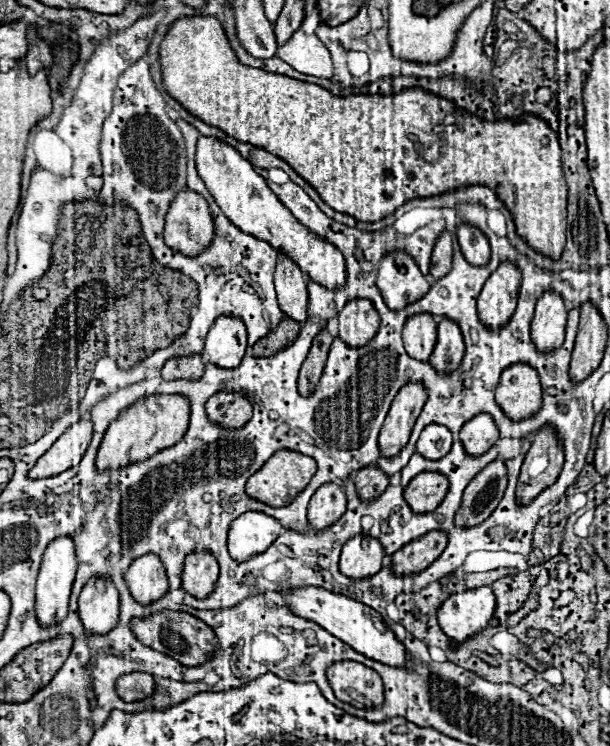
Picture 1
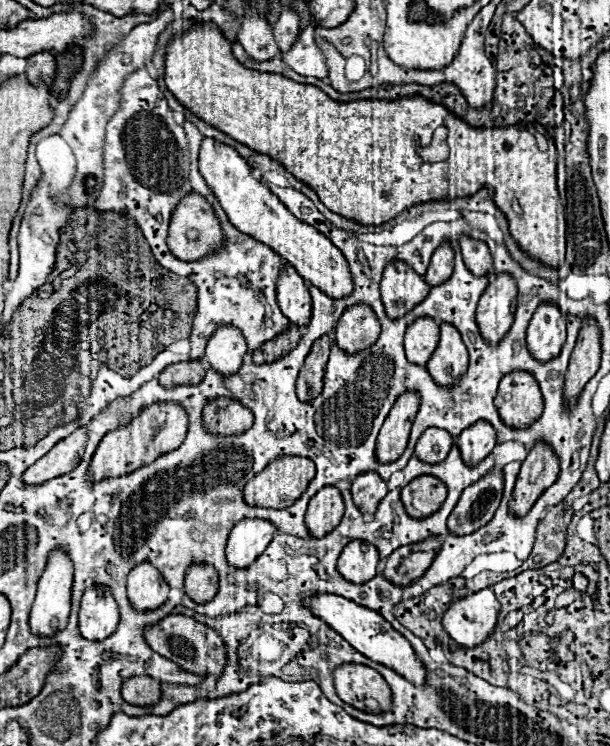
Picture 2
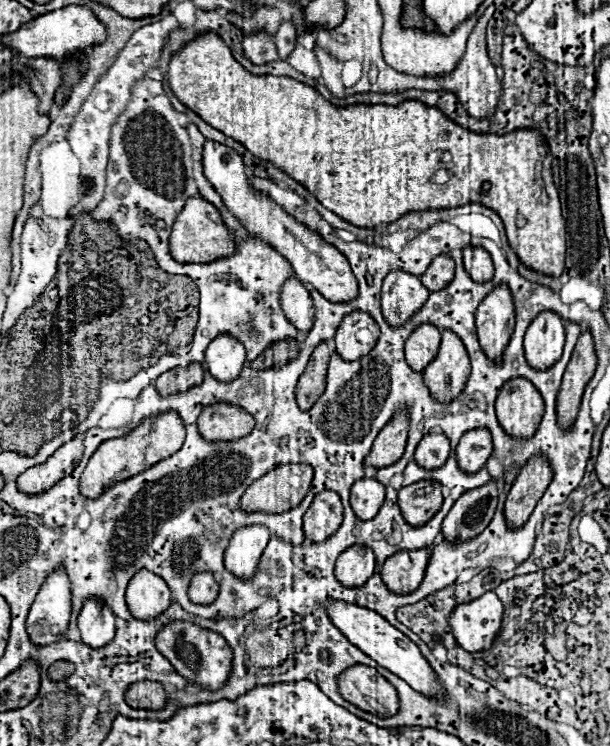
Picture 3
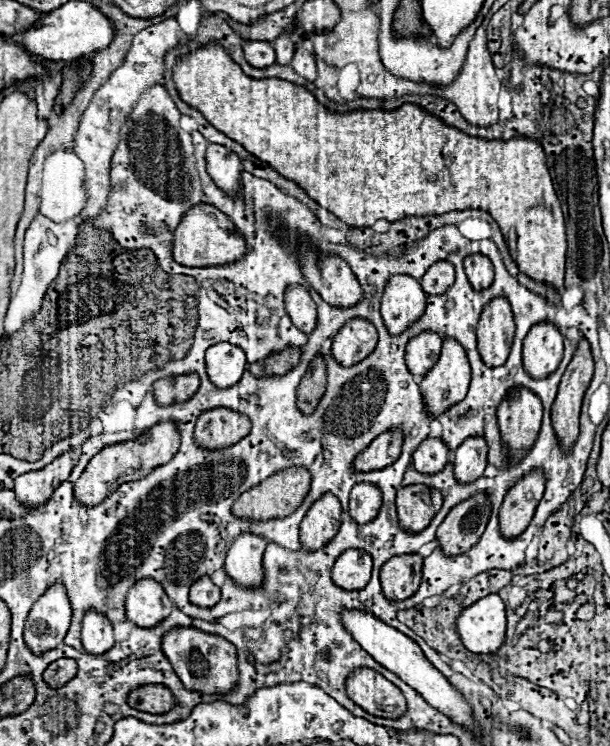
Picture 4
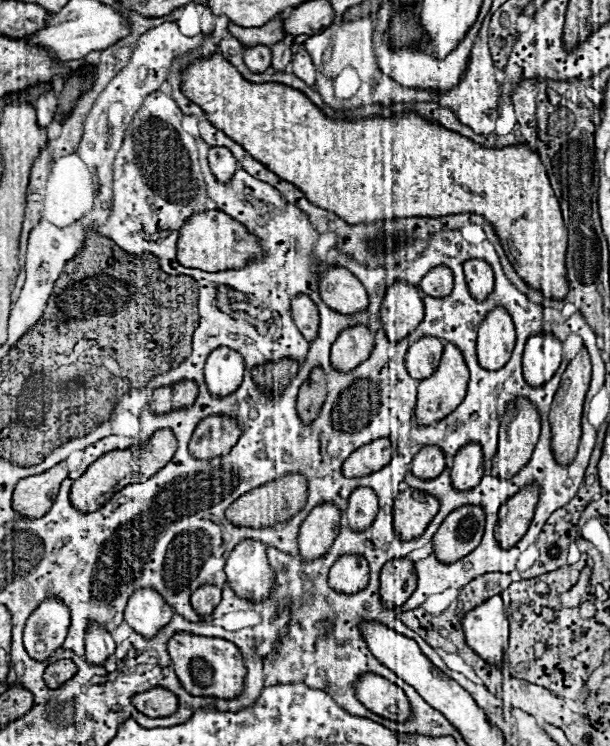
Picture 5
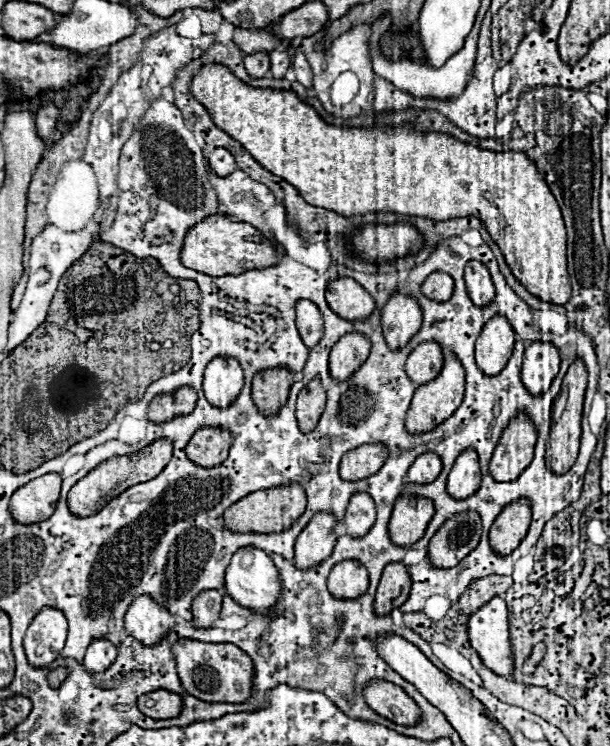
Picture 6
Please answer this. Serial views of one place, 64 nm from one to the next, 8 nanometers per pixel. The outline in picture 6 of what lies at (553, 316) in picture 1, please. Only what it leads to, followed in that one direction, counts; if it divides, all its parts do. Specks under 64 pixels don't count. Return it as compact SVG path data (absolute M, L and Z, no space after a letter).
M530 342L524 352L522 384L538 396L548 390L560 368L560 352L552 342Z

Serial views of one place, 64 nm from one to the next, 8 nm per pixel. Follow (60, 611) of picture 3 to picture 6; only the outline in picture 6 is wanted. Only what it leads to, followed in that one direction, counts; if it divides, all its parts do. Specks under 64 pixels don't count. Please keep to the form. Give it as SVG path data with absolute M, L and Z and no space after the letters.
M44 606L30 622L24 636L24 650L28 662L36 668L48 666L64 648L68 632L68 620L62 610Z

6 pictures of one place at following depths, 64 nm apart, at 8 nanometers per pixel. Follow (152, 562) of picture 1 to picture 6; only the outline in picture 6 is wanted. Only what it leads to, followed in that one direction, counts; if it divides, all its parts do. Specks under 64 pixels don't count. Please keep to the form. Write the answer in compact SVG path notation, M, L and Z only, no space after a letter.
M148 594L134 598L124 616L124 626L130 636L134 636L146 646L158 644L174 628L174 624L176 616L170 614Z

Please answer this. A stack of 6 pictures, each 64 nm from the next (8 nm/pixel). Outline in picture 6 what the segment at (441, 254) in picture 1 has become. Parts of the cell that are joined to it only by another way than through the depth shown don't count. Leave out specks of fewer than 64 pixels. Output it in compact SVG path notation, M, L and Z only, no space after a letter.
M432 272L424 284L422 284L422 294L432 298L432 300L448 300L454 290L454 280L446 272Z

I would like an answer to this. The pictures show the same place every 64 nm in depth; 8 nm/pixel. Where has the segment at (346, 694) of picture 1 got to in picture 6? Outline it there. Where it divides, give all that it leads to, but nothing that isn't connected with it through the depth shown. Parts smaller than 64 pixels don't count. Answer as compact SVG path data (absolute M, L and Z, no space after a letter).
M370 680L362 694L366 704L376 714L396 724L418 724L420 720L420 708L402 688L396 688L396 684L388 684L386 680Z

